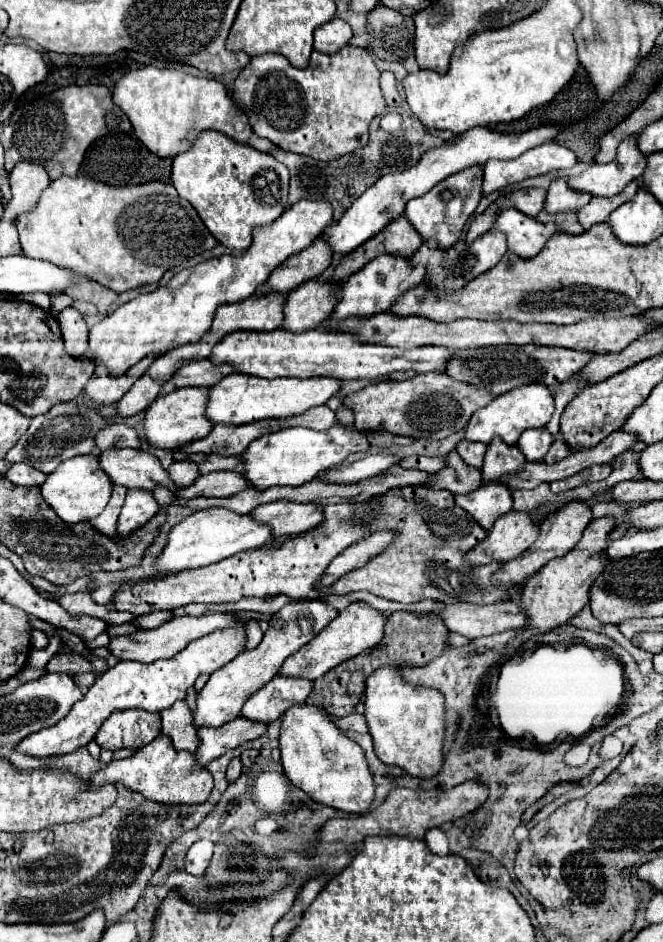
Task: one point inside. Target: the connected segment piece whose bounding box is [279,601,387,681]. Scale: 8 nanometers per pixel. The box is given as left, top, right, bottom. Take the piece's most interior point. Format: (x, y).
(359, 627)

